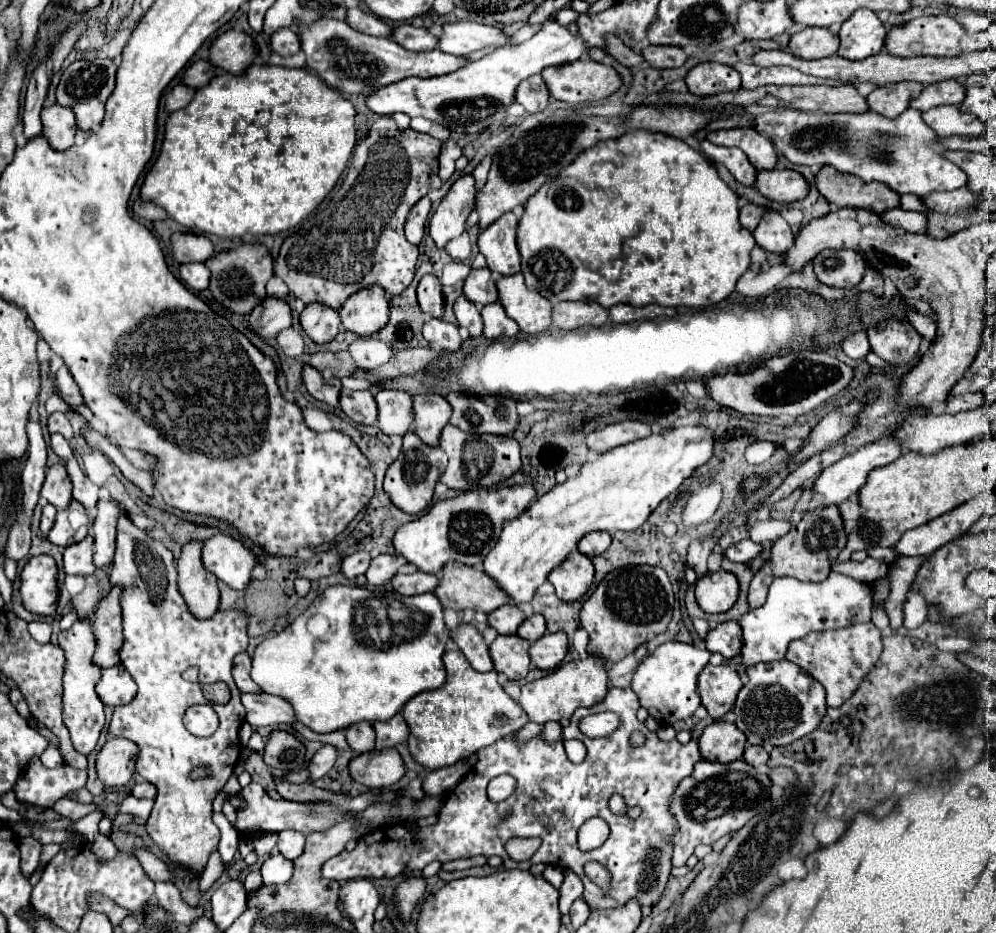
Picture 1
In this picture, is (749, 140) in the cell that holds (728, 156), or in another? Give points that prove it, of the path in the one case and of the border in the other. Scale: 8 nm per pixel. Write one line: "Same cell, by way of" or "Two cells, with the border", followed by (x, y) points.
Two cells, with the border (706, 139), (710, 143), (715, 143), (722, 147), (737, 147), (739, 150), (742, 150), (757, 171)

